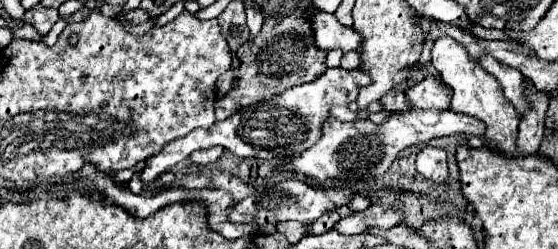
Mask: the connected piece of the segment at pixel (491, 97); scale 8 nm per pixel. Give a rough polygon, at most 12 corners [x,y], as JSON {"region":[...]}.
{"region":[[464,45],[432,47],[438,77],[454,89],[452,111],[486,123],[482,139],[516,153],[518,115],[500,83]]}

